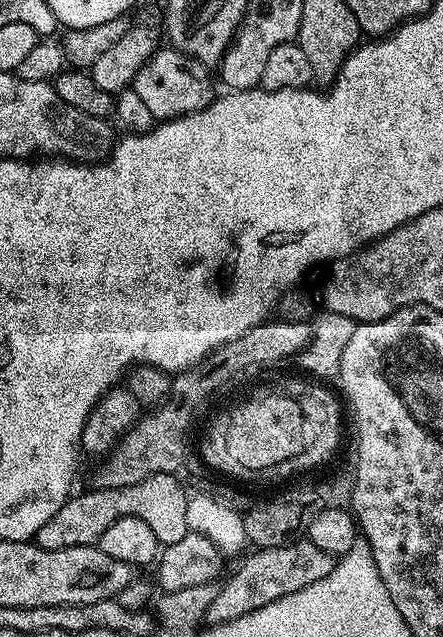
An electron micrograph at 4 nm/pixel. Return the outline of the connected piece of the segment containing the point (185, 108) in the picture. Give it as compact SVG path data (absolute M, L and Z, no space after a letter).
M157 49L138 69L138 73L132 82L132 88L138 93L138 98L147 105L152 114L153 120L163 121L165 119L177 119L190 113L198 113L212 104L212 100L217 98L218 91L212 88L214 75L209 68L204 66L202 61L190 57L186 53L175 49Z

